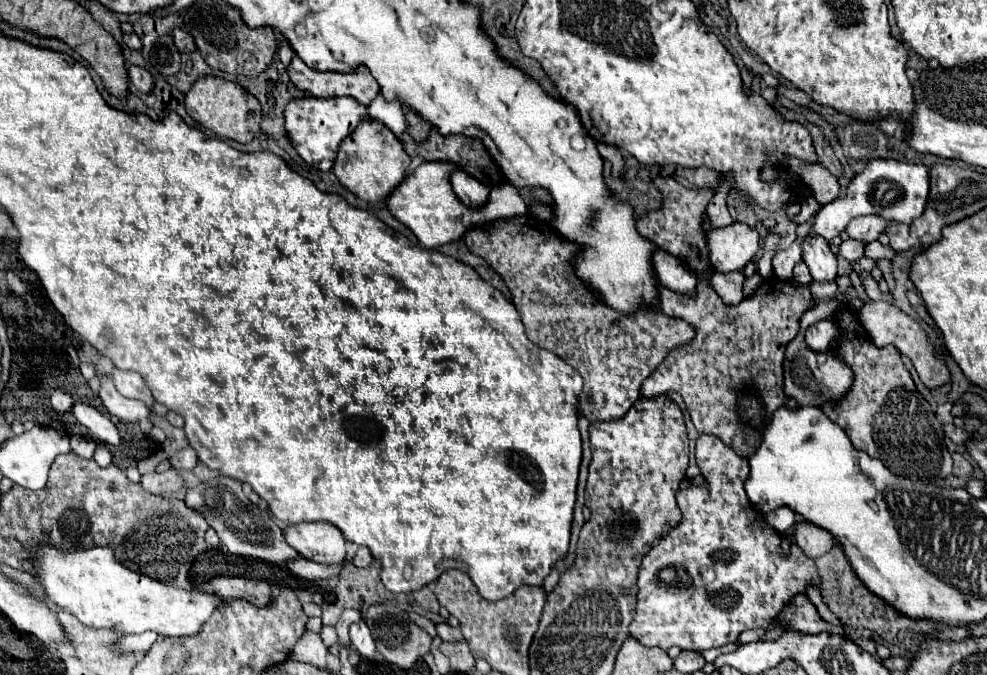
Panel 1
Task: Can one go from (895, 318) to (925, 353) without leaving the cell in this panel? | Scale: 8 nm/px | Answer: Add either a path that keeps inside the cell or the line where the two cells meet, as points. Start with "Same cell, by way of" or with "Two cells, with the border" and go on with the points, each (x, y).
Same cell, by way of (895, 331), (910, 334)

